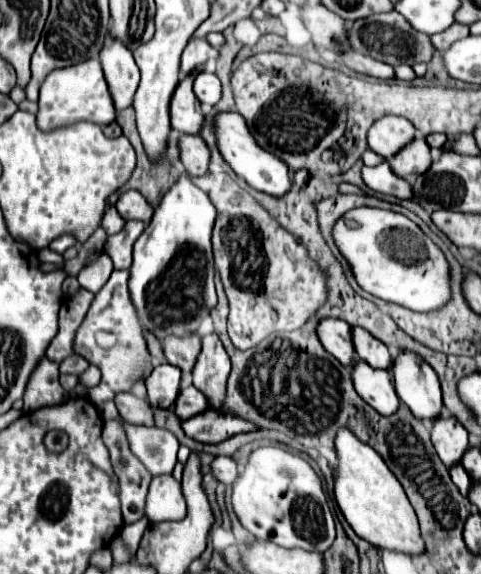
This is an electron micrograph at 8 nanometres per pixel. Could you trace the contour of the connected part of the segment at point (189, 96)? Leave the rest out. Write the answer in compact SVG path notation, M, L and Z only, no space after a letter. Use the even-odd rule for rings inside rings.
M201 65L191 75L185 77L177 85L175 95L171 99L171 127L179 133L199 135L199 131L205 123L201 103L199 103L199 99L195 99L195 93L193 93L194 78L203 70L204 65Z

